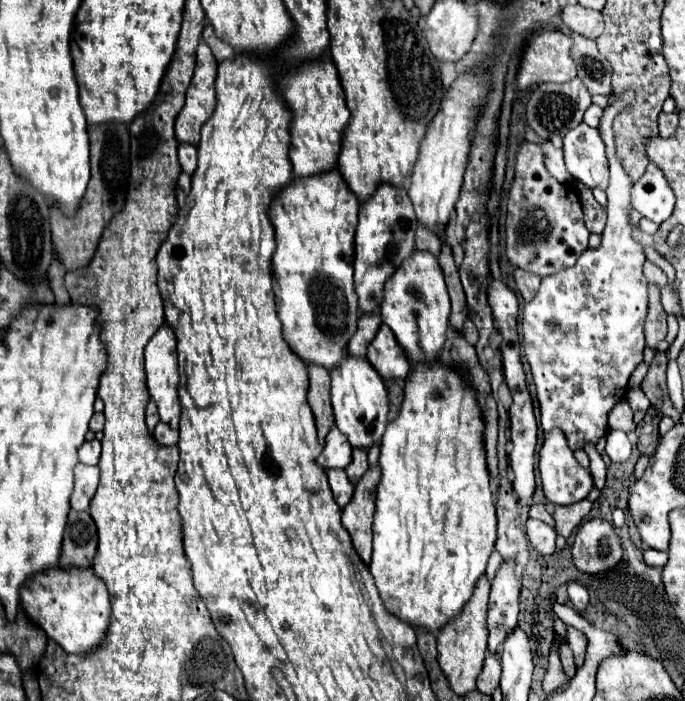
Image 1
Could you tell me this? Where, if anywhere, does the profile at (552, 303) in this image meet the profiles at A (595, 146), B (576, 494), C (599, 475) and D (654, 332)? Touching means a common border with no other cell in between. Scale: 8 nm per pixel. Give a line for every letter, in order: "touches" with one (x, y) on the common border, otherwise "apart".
A: touches (606, 157)
B: touches (563, 435)
C: touches (589, 441)
D: touches (646, 314)

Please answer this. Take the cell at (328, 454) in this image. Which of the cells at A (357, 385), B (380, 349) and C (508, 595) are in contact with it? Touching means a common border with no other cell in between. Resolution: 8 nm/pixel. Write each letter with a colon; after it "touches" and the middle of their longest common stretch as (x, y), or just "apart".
A: touches (344, 436)
B: apart
C: apart

